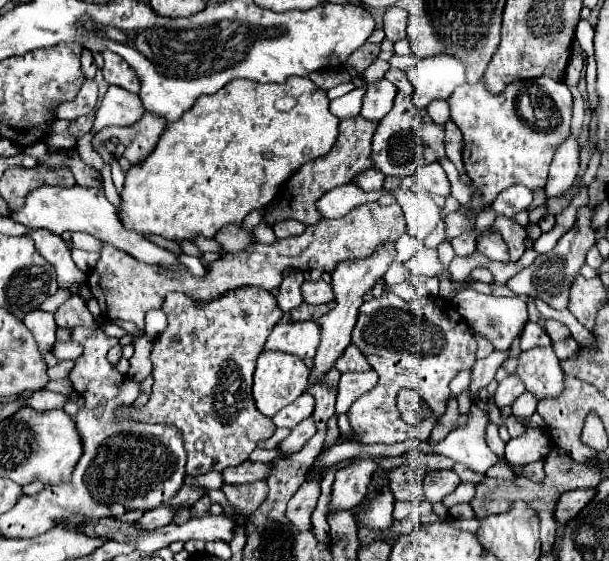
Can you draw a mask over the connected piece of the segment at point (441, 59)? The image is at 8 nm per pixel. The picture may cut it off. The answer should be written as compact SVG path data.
M448 54L428 56L406 74L414 84L414 104L420 110L426 110L432 100L446 100L456 86L466 82L464 62Z

